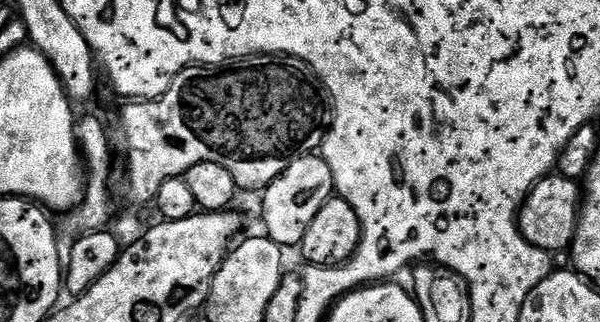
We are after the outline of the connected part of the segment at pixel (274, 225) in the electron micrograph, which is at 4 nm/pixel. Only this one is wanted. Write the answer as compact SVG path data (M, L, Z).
M307 155L296 159L261 194L265 236L281 247L301 246L304 231L308 231L308 226L312 219L316 219L320 207L324 207L324 203L335 196L335 193L332 171L328 171L328 163L324 158L320 155Z

